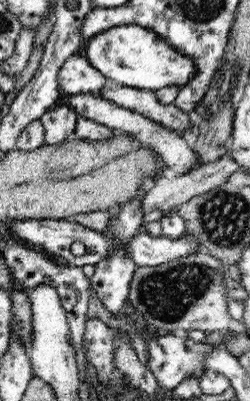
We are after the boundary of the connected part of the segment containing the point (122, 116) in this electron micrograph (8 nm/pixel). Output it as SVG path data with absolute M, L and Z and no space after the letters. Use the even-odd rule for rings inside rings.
M100 93L69 94L69 96L63 98L63 102L71 106L78 115L84 116L88 120L135 137L143 147L149 147L151 151L155 151L155 156L162 162L164 168L169 168L177 172L177 174L184 175L199 166L197 153L189 148L183 134L180 135L175 131L171 131L161 124L143 117L138 112L117 106L113 104L113 101L101 96Z

